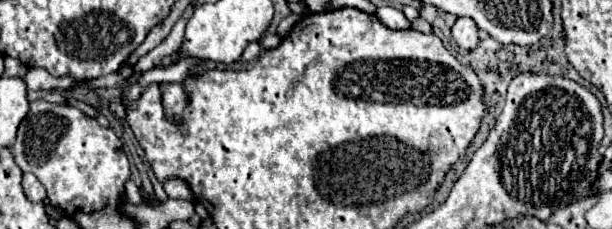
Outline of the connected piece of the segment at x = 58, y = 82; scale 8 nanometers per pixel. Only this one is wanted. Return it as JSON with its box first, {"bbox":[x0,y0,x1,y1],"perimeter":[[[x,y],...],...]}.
{"bbox":[24,69,78,91],"perimeter":[[[28,69],[28,73],[24,75],[24,83],[28,91],[52,91],[52,89],[60,89],[66,91],[70,89],[74,83],[78,83],[72,77],[52,77],[46,69]]]}

